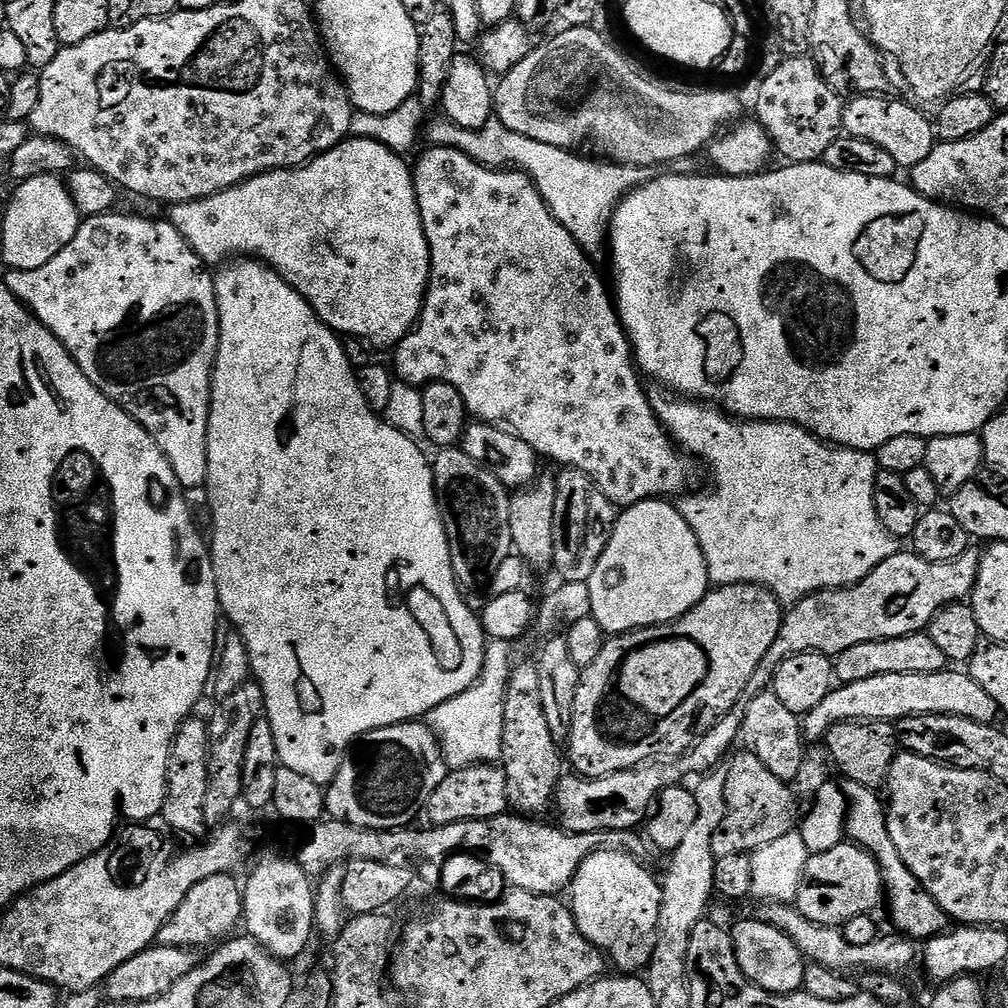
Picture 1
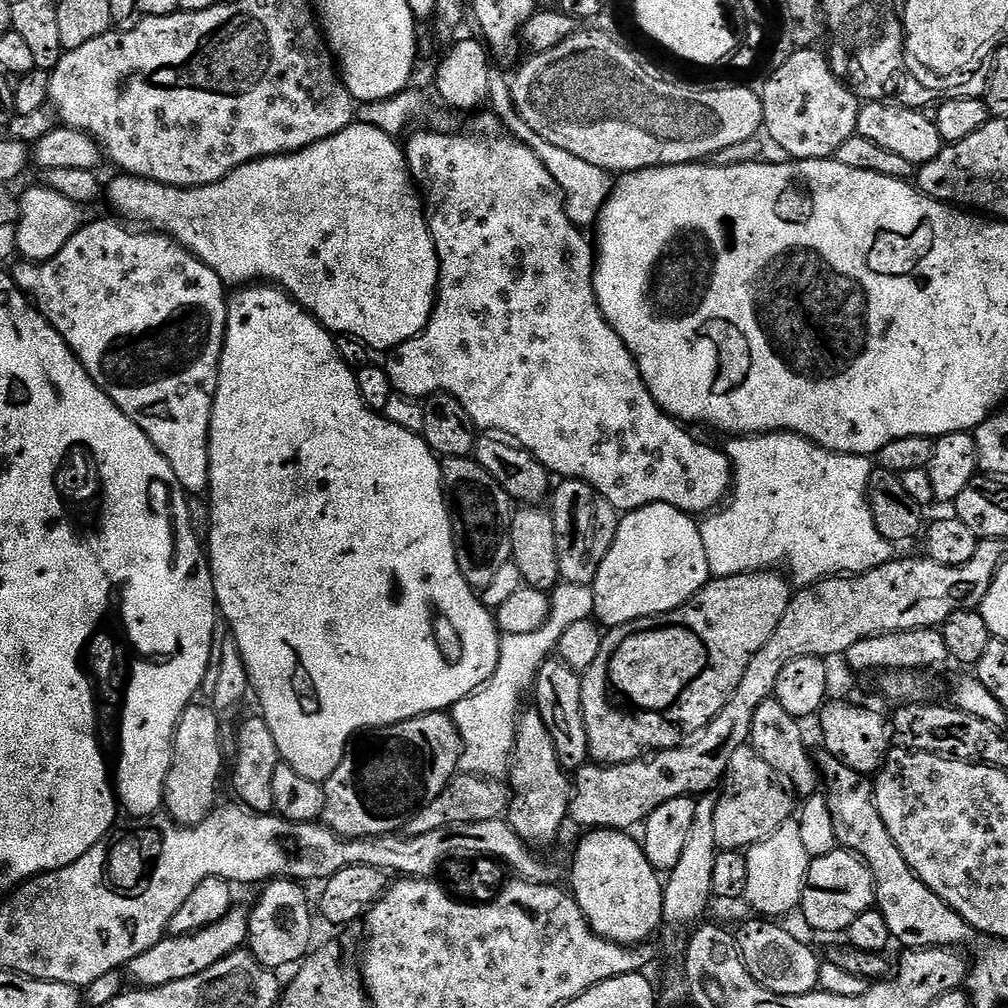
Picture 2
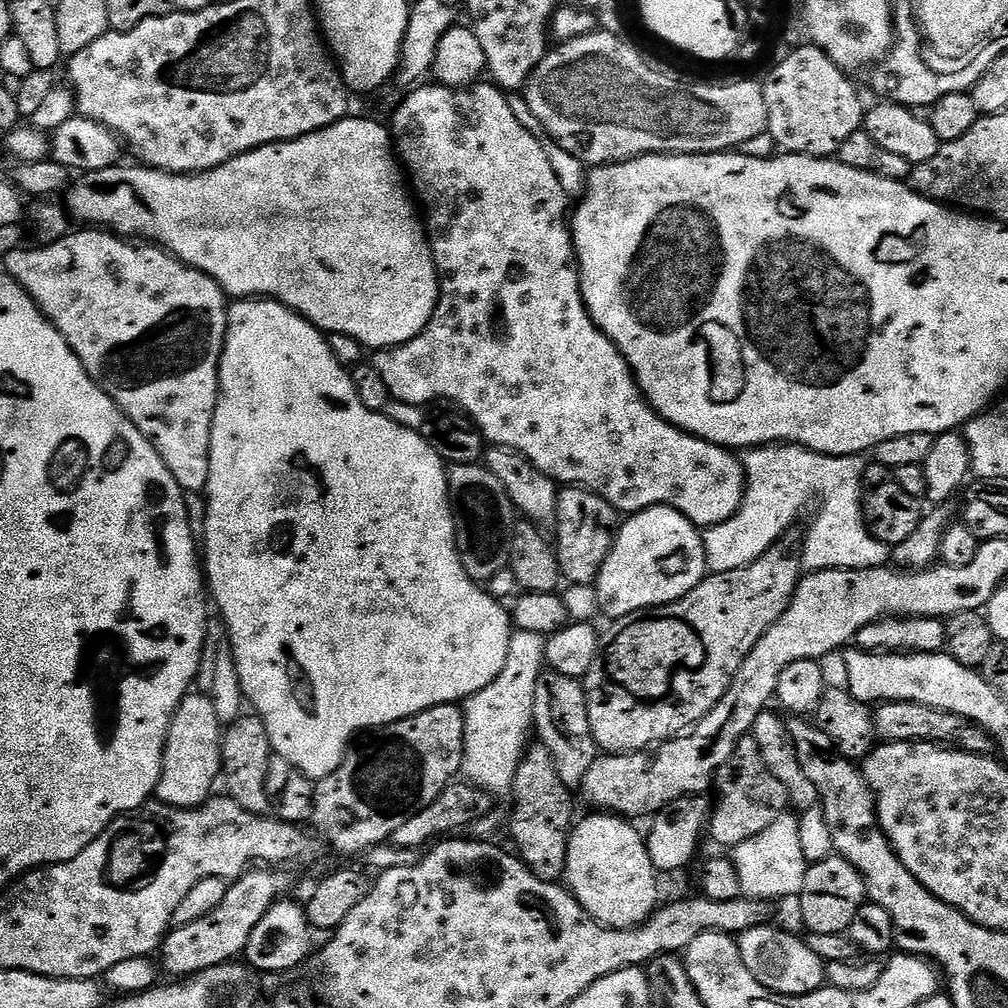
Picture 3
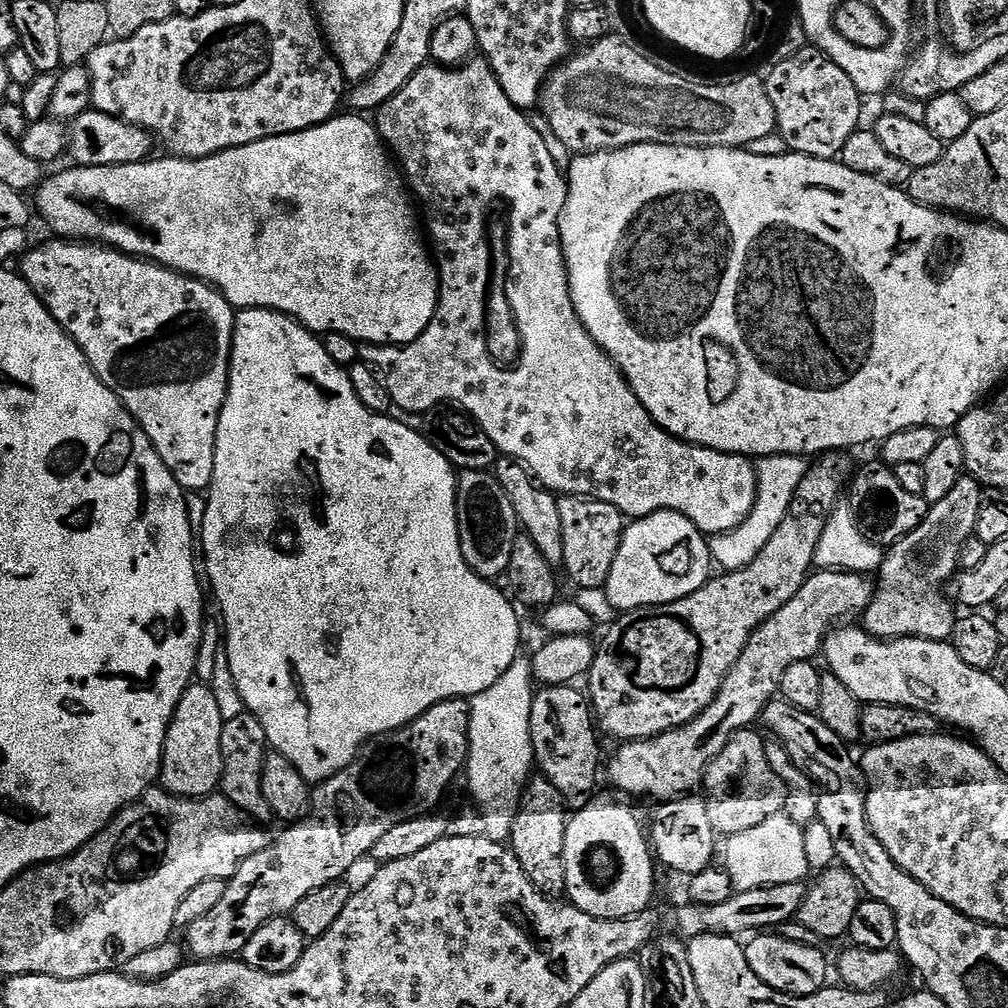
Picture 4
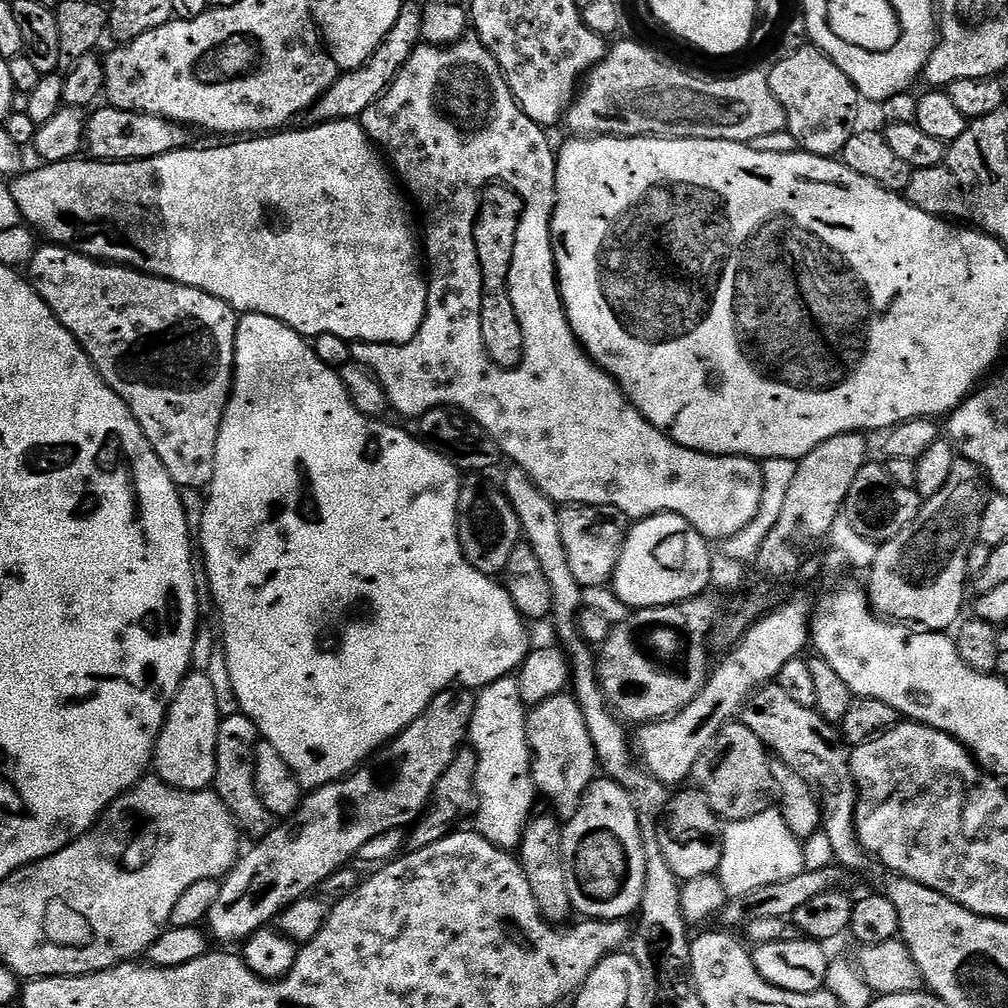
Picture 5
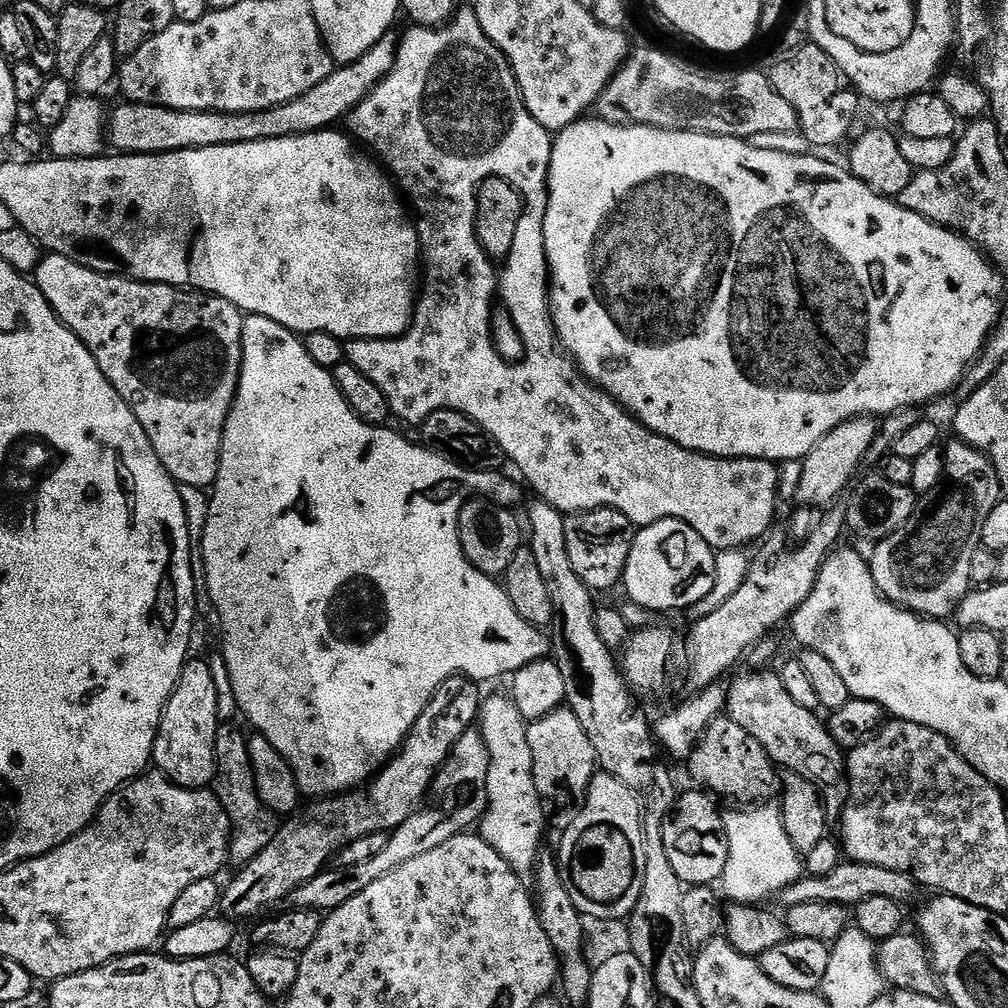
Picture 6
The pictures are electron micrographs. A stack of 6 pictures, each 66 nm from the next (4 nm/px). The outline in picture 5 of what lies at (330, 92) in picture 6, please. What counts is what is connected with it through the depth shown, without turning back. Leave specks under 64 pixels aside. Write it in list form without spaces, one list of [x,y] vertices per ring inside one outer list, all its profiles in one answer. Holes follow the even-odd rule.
[[[401,3],[398,22],[390,26],[390,34],[386,34],[375,54],[353,72],[340,72],[337,75],[334,86],[330,86],[330,90],[326,90],[324,97],[310,110],[311,123],[317,125],[330,120],[356,120],[367,108],[374,106],[374,102],[378,102],[378,98],[382,98],[382,94],[386,94],[386,90],[398,78],[412,51],[421,43],[421,23],[421,5]],[[111,106],[103,107],[97,107],[91,113],[93,116],[87,117],[84,125],[84,148],[91,159],[109,162],[149,160],[158,158],[162,154],[177,152],[180,148],[189,147],[189,129],[185,125],[175,124],[173,120],[145,112],[131,112]]]

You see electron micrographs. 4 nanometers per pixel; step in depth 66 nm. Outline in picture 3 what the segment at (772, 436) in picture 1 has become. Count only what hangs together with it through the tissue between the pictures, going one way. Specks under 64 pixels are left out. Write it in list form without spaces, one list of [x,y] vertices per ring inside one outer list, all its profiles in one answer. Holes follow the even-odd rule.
[[[761,444],[743,453],[744,501],[724,524],[703,533],[709,573],[738,570],[752,564],[776,544],[807,504],[820,500],[820,513],[808,528],[802,564],[808,572],[827,568],[883,568],[889,563],[889,545],[878,542],[864,525],[860,498],[866,460],[858,456],[824,456],[801,444]]]

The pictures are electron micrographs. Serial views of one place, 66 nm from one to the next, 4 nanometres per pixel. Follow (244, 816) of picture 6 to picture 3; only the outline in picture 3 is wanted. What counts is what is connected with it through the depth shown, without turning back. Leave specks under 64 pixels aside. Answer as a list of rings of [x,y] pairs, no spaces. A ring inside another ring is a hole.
[[[243,714],[232,724],[227,725],[223,729],[222,739],[220,742],[220,763],[222,765],[222,784],[225,784],[227,796],[234,802],[238,802],[238,806],[242,806],[242,810],[246,810],[255,816],[267,816],[272,811],[272,803],[270,802],[270,794],[266,792],[266,776],[274,753],[272,751],[272,743],[266,734],[266,726],[262,722],[262,718],[255,714]]]

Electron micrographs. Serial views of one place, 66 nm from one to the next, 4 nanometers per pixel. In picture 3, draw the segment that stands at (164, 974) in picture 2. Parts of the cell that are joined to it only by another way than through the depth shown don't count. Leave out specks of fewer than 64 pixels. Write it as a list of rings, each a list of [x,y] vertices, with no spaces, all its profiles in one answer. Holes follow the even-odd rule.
[[[260,866],[236,877],[229,883],[226,898],[222,898],[218,910],[210,910],[206,918],[198,918],[198,922],[190,922],[190,926],[175,926],[169,931],[158,949],[159,967],[172,975],[169,977],[187,978],[214,966],[233,963],[248,945],[254,926],[262,922],[266,910],[287,893],[284,891],[288,888],[288,880],[280,872],[283,871]]]

